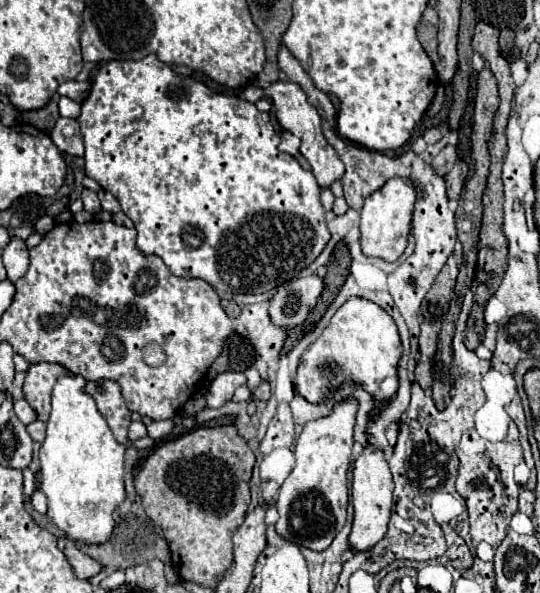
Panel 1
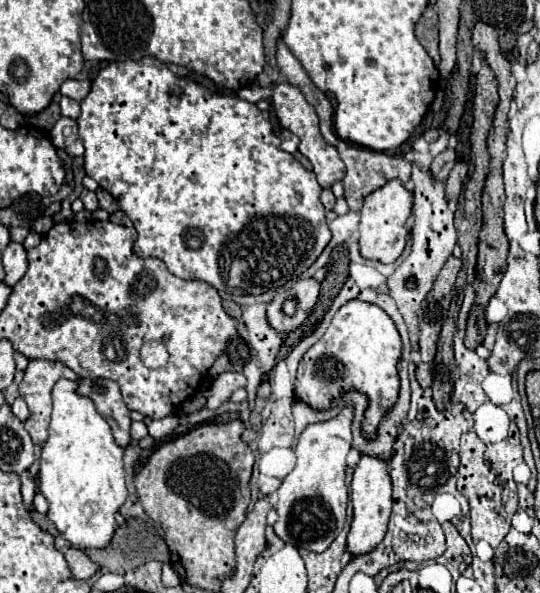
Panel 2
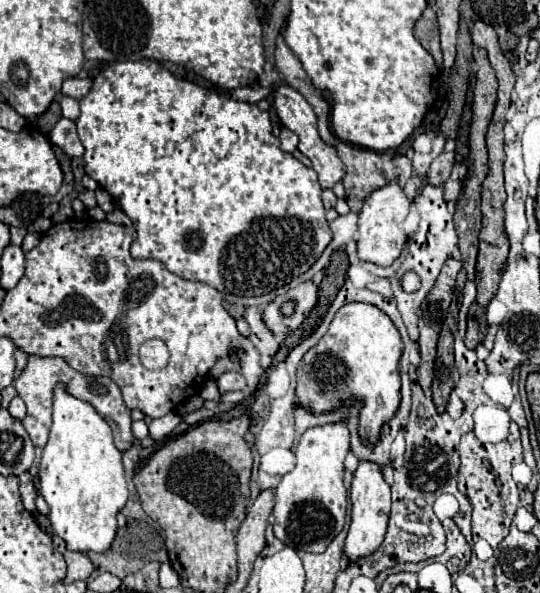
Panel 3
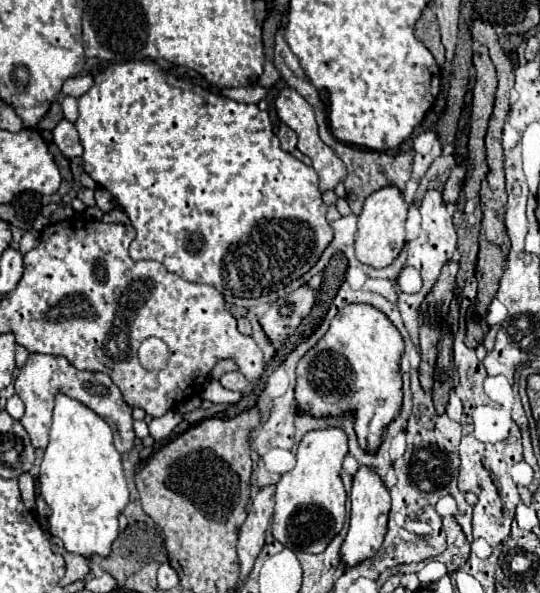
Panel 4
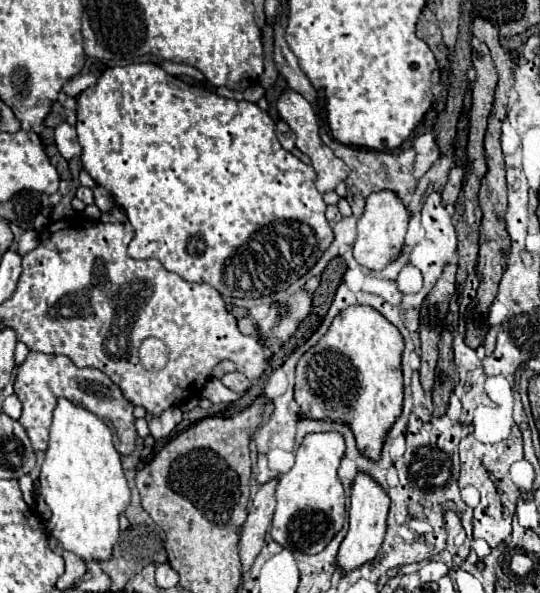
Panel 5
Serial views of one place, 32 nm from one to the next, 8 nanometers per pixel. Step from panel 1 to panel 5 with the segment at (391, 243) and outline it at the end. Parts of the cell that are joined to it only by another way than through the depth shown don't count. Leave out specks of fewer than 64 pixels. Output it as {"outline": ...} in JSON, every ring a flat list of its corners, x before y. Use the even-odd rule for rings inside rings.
{"outline":[[380,190,370,194,366,198,364,214,358,220,358,238,354,240,354,258,370,270,386,268,404,246,406,224,408,224,408,208,394,190]]}

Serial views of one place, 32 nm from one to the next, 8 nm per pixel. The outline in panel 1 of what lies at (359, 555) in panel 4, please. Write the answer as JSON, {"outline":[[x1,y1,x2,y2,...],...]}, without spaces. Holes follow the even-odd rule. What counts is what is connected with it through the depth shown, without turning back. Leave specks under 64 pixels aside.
{"outline":[[368,446,360,452,354,462,354,482,352,482,352,504,354,504,354,522,350,532,350,546,354,550,368,550,372,544,380,542,388,530,390,510,392,510,392,474,390,466,384,460,384,452,376,446]]}

